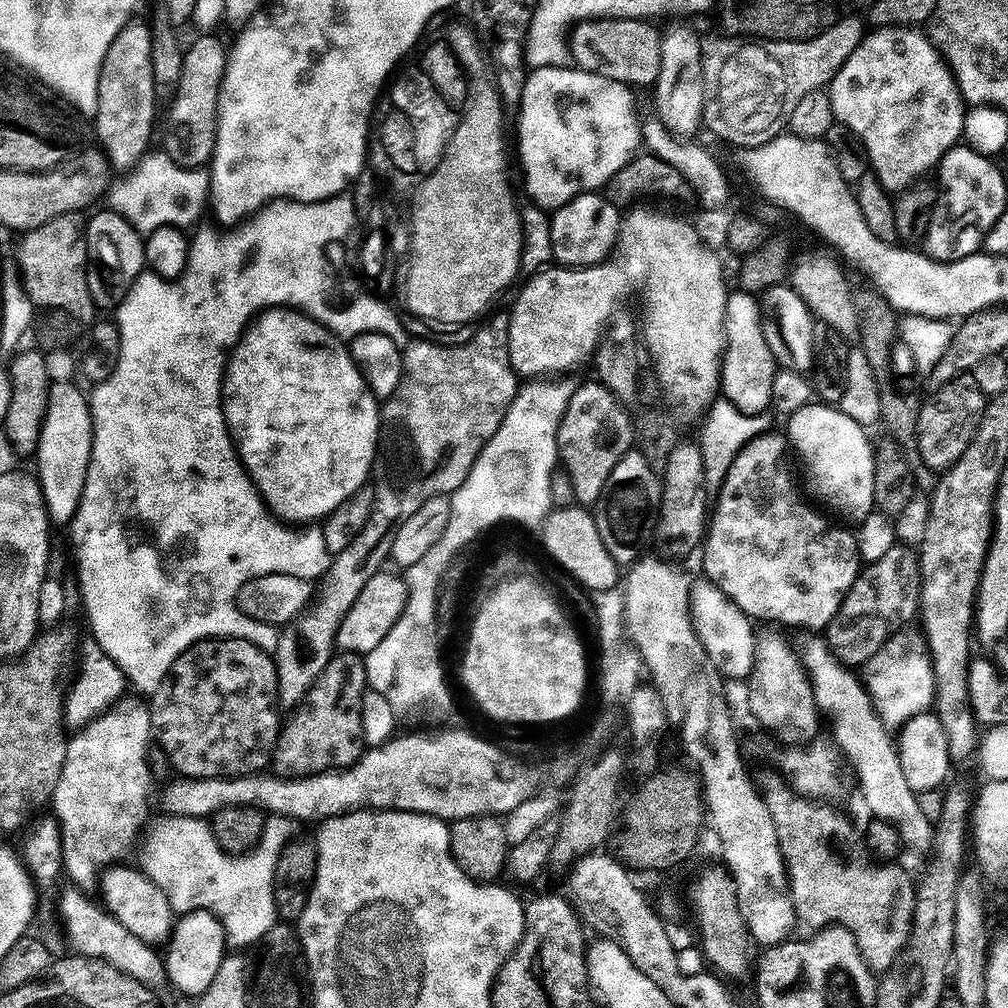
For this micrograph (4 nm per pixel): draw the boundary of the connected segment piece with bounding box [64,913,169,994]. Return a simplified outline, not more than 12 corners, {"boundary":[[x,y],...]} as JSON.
{"boundary":[[107,913],[64,920],[75,955],[105,960],[157,994],[163,957]]}

